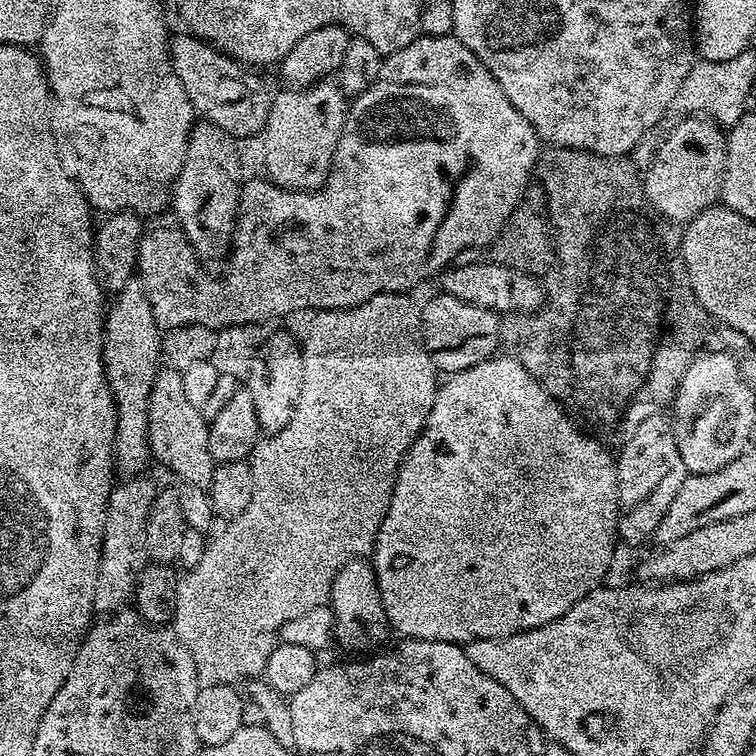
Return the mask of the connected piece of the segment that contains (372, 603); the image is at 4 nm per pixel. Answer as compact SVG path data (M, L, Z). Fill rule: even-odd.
M367 559L351 560L342 566L342 570L338 570L332 587L330 607L336 623L335 643L356 652L352 654L364 654L369 650L379 649L379 644L387 638L388 632L390 633L388 615L376 581L376 569Z

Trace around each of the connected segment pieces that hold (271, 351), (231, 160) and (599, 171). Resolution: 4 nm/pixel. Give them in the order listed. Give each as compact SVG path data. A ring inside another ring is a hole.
M268 332L246 373L246 391L254 404L254 414L261 433L280 432L290 422L292 410L304 381L304 353L299 339L288 332Z
M200 122L193 127L188 135L188 149L182 170L178 174L175 184L170 189L170 208L176 211L175 223L188 238L193 250L201 261L227 261L232 247L232 238L236 231L236 217L240 210L240 189L242 175L236 165L236 148L233 137L227 136L218 126L207 122Z
M552 146L549 148L552 148L549 150L549 152L548 149L541 151L534 169L534 178L542 178L544 188L552 188L552 196L554 196L554 194L556 194L556 192L558 192L560 188L562 188L562 190L566 188L566 198L568 198L568 200L572 198L572 206L566 206L566 216L562 214L562 218L566 218L566 220L568 220L568 224L570 224L568 228L570 228L572 232L570 232L570 238L566 238L566 244L564 244L564 246L560 246L560 242L546 242L546 244L526 244L524 240L530 240L530 238L522 238L522 236L516 236L514 232L528 232L528 230L524 230L524 228L522 228L522 226L520 226L520 224L518 224L518 222L516 222L516 219L514 218L526 218L526 220L528 220L528 224L532 226L534 234L536 234L536 236L540 236L540 238L552 238L552 236L556 236L556 234L542 234L542 226L540 226L540 224L542 224L542 216L540 216L540 210L532 210L532 206L530 206L530 202L527 198L521 199L520 203L517 204L516 209L512 211L511 216L509 216L508 219L504 221L502 227L499 229L498 235L495 237L494 240L494 245L496 244L496 252L498 255L501 256L497 257L499 257L499 259L503 261L503 263L507 265L507 267L518 272L527 272L529 276L535 276L536 279L539 280L540 285L544 287L545 301L543 304L540 305L539 308L536 309L535 312L531 314L505 315L500 321L500 339L502 341L503 347L507 349L507 351L510 353L512 359L516 360L523 368L525 368L528 373L531 374L533 378L536 379L539 384L541 384L541 386L545 388L545 390L547 390L548 393L552 395L552 397L555 398L555 400L558 401L558 403L560 403L560 407L563 408L564 411L572 417L573 421L575 421L575 423L579 425L579 427L583 429L585 433L595 436L596 439L605 446L613 446L612 444L616 444L615 446L620 446L623 445L624 441L627 440L629 436L639 433L641 429L643 429L645 425L647 425L644 423L646 423L647 420L650 419L651 416L654 415L655 412L658 411L659 408L667 402L667 400L669 403L669 401L671 401L673 397L675 397L678 386L680 385L680 379L682 378L682 374L686 374L686 370L690 366L690 362L698 354L698 349L701 347L701 345L699 346L700 327L703 326L704 320L706 321L706 313L704 307L700 305L700 299L696 297L696 292L692 288L692 280L688 276L688 268L684 264L684 249L682 247L681 229L677 227L677 225L673 223L673 221L667 220L664 215L659 212L658 209L655 208L655 206L652 205L652 203L650 202L650 198L648 197L648 195L646 194L646 190L644 189L641 169L636 169L636 164L634 161L632 161L632 158L629 158L628 156L598 156L595 152L585 152L578 148L565 148L563 146Z

